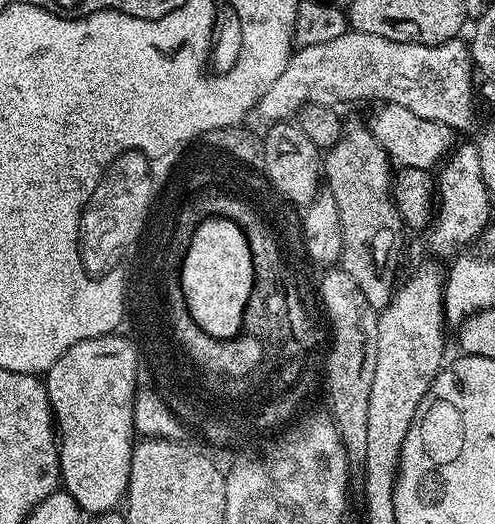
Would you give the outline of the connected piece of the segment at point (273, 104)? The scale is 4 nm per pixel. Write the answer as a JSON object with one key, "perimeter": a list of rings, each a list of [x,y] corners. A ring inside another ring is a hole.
{"perimeter":[[[347,29],[344,37],[336,37],[336,41],[297,48],[291,54],[288,65],[284,65],[284,73],[280,73],[280,77],[276,77],[268,93],[260,97],[256,115],[262,119],[270,119],[266,121],[286,121],[297,116],[310,104],[334,109],[339,106],[337,103],[354,103],[357,99],[378,99],[377,101],[382,103],[395,103],[404,109],[412,109],[416,117],[440,121],[452,128],[461,129],[474,115],[476,83],[470,80],[470,71],[472,72],[470,44],[465,38],[462,40],[462,37],[455,37],[446,43],[424,45],[388,41],[386,37],[376,37],[372,33]]]}

